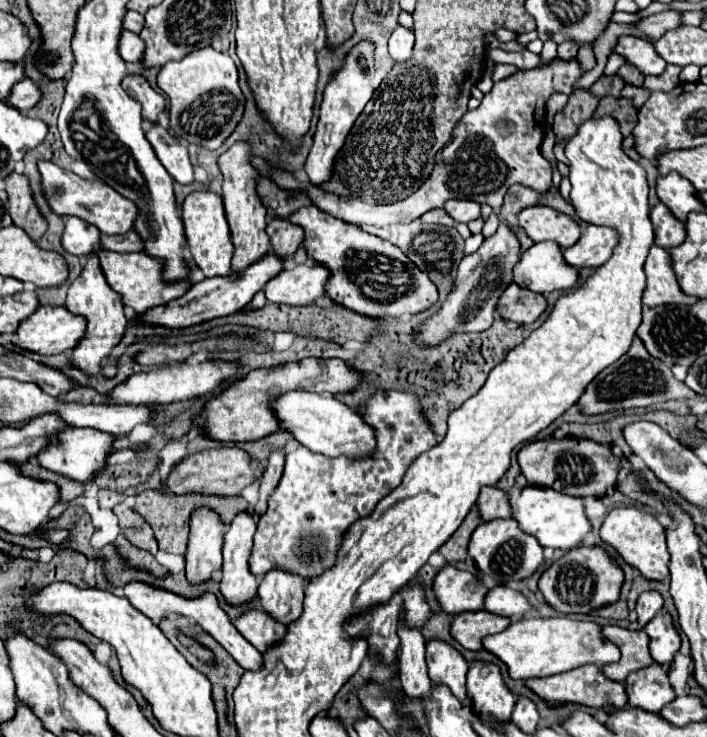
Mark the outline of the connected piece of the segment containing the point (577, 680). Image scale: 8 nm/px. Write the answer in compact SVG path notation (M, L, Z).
M593 664L579 666L575 670L547 676L547 678L531 678L525 680L525 686L533 690L541 700L545 700L549 706L563 706L563 704L583 704L591 708L601 708L601 710L621 710L627 708L627 696L625 696L625 686L621 682L609 680L601 670Z

